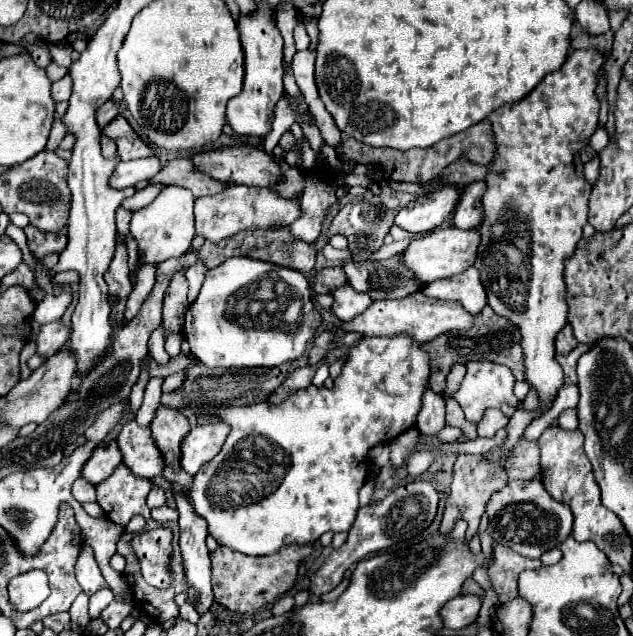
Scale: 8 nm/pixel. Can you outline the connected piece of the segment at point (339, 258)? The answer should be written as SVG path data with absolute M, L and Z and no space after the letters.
M329 244L323 248L323 254L325 254L325 258L329 260L329 262L347 262L347 260L353 260L353 252L349 250L349 248L345 248L345 250L335 250L335 248L331 248Z

